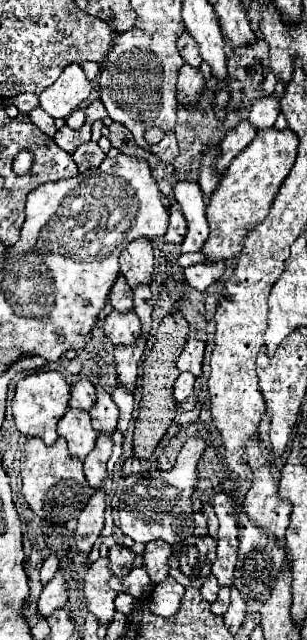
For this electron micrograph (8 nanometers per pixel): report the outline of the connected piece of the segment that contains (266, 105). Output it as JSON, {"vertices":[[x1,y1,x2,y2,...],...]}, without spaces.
{"vertices":[[275,97,257,99,257,101,253,101,251,111,249,111,249,123,257,131,265,131,265,129,273,127,277,115,279,115,279,101]]}

